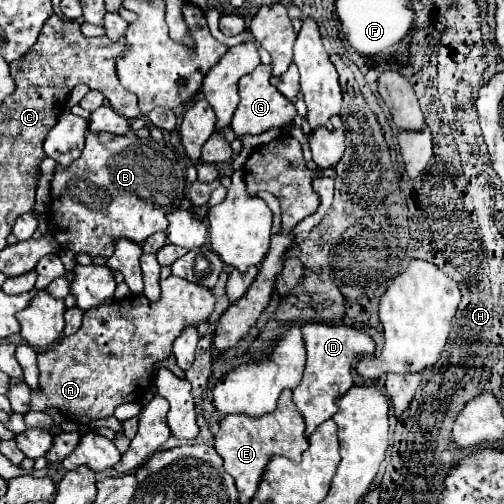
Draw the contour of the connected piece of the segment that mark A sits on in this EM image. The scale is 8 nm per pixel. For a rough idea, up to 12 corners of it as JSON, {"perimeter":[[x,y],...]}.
{"perimeter":[[168,276],[132,294],[84,312],[38,352],[42,392],[87,425],[141,399],[154,362],[216,304]]}

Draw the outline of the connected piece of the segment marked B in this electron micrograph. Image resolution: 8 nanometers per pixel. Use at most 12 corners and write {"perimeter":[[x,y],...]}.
{"perimeter":[[88,132],[50,180],[56,242],[110,258],[186,198],[172,148]]}

